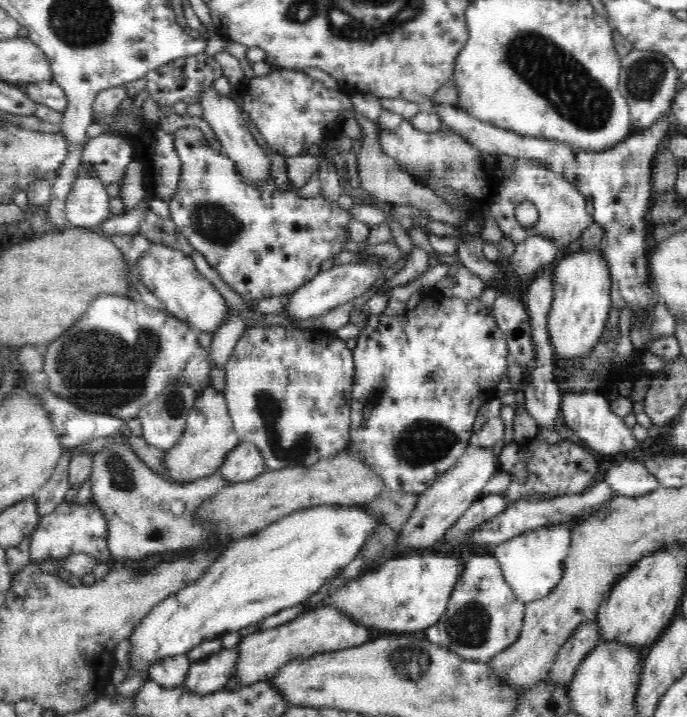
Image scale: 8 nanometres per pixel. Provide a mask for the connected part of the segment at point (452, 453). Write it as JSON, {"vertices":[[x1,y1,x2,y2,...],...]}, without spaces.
{"vertices":[[432,291,432,293,422,293,420,304,412,310,406,309,406,313,402,316,369,315,367,325,360,331,357,338,356,347,351,350,354,362,354,378,351,392,352,402,349,404,352,422,349,448,354,453,358,453,362,457,362,461,366,461,372,467,372,471,382,477,383,488,389,488,398,493,410,493,413,496,420,495,430,485,434,485,441,474,452,469,470,446,469,440,472,432,474,432,472,428,476,424,478,408,487,401,485,396,496,392,496,386,498,386,500,378,502,378,502,374,506,372,508,366,509,354,506,335,498,327,498,321,496,321,491,309,484,306,484,302,480,298,466,301,466,299,460,299,460,297,446,297]]}

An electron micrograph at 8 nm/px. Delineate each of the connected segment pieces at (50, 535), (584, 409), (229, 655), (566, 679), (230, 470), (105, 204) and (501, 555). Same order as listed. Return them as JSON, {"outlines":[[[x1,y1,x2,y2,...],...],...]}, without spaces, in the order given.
{"outlines":[[[74,501,60,502,60,506,50,514,41,518,38,527,33,530,33,534,28,539,29,552,32,562,41,562,42,560,61,559,74,553,85,553,94,556,100,563,106,563,110,560,110,550,107,547,107,522,104,521,102,511,98,507,91,505,90,501,86,504,77,504]],[[601,392,564,393,561,398,561,411,566,426,578,436,582,446,602,458,609,454,624,454,638,446,638,441,632,436,632,429,610,409,609,402]],[[222,648,210,658,191,664,184,682,186,689,198,695,230,690,227,684,238,658,238,648]],[[597,618,580,626,574,632,574,636,570,638,571,640,562,646,562,650,549,672,548,679,552,683,568,686,582,660,590,654,590,650,600,646,596,622,598,622]],[[238,443,225,458,218,472,230,483,252,481,268,470,256,445]],[[81,165,64,211,69,225,74,228,88,229,102,224,112,215,106,185]],[[550,524,544,528,530,529,494,548,506,583,519,601,528,604,548,596,557,588,564,575,565,560,569,556,570,546,571,528,566,524]]]}

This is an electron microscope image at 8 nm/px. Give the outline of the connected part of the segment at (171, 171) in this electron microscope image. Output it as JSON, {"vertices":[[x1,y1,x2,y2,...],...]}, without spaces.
{"vertices":[[135,99,135,102,130,106,129,110,129,114,133,116,131,120,133,120,133,122,139,120,137,129,128,129,128,131,124,132,114,131,111,126,116,113,114,115,100,115,99,117,94,117,92,121,95,122,95,124,99,124,100,128,102,124,104,125,105,132,102,134,107,134,107,136,118,136,121,140,126,140,127,144,132,148,133,160,142,164,146,170,149,170,149,172,146,172,145,176,145,187,148,194,150,194,150,198,160,198,169,202,169,198,178,188,180,174,182,174,182,162,175,149,175,133,177,130,185,129,186,127,199,128,202,134,205,135,209,144,212,144,212,142,216,140,216,135,204,117,192,117,188,114,177,115,170,107,160,106,164,113,164,118,158,122,149,122,143,118,142,106,140,106,140,103,141,99]]}

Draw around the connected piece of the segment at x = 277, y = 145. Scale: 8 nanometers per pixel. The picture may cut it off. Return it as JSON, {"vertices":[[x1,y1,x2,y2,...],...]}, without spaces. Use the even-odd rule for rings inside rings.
{"vertices":[[273,68,267,76,245,79,238,87,243,109,272,150,286,158,300,154,307,146,324,138,324,130,334,126,342,111,353,111,351,98,314,80,310,71]]}

